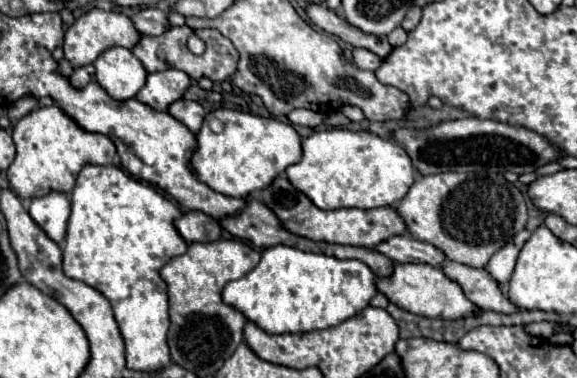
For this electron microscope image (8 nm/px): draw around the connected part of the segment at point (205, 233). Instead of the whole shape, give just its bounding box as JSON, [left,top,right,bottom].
[175,211,221,243]

